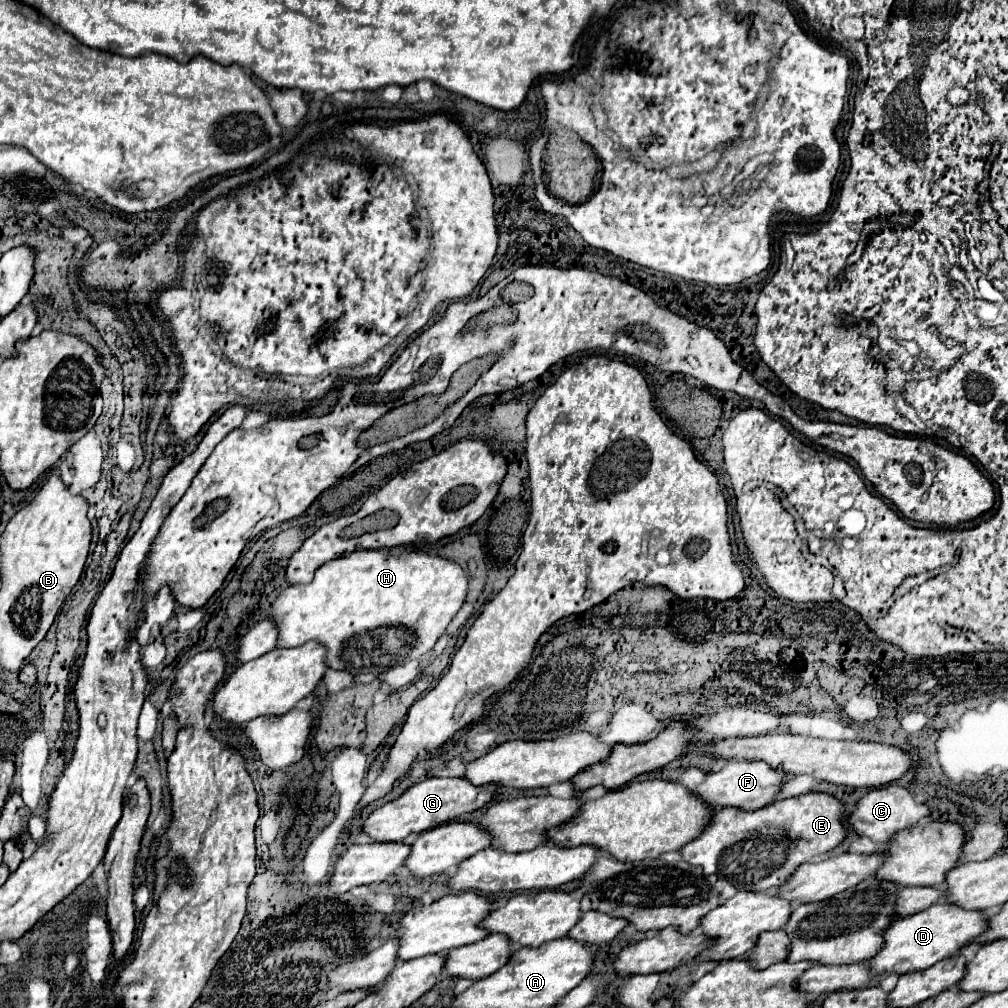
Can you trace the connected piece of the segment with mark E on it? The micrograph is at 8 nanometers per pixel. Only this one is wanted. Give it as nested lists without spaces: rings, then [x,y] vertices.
[[[822,792],[802,794],[776,800],[756,812],[740,812],[738,808],[722,808],[714,814],[712,824],[700,838],[688,842],[680,852],[692,866],[702,866],[704,874],[716,874],[738,890],[778,890],[792,872],[812,856],[826,854],[840,846],[846,838],[848,824],[846,804]]]

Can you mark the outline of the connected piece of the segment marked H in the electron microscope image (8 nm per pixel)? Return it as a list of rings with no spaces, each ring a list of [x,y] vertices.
[[[356,550],[352,554],[346,554],[346,556],[340,556],[336,560],[330,560],[328,564],[322,564],[316,574],[314,574],[314,580],[310,584],[298,584],[298,586],[288,586],[282,590],[282,594],[274,600],[272,604],[272,620],[278,624],[280,628],[280,636],[278,636],[278,646],[280,648],[292,648],[292,646],[300,646],[300,644],[306,644],[308,640],[318,640],[322,642],[326,648],[328,648],[328,666],[330,668],[336,668],[336,670],[348,670],[352,674],[380,674],[392,666],[398,666],[398,664],[406,664],[410,660],[416,660],[420,656],[424,656],[426,652],[430,652],[436,644],[436,640],[446,632],[448,624],[452,622],[452,618],[458,614],[458,610],[462,608],[464,600],[466,600],[466,594],[468,594],[468,572],[456,564],[454,560],[448,560],[446,556],[440,556],[432,550],[404,550],[400,556],[392,556],[384,550]]]

